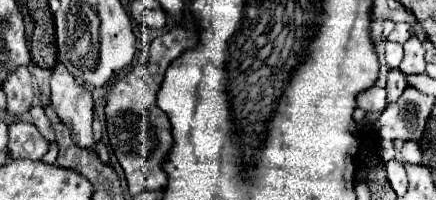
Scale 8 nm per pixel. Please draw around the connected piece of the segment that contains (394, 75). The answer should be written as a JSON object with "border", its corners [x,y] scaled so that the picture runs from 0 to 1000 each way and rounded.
{"border":[[[899,345],[899,355],[890,365],[890,415],[885,415],[885,465],[890,465],[885,525],[894,525],[899,505],[908,505],[908,495],[922,475],[922,455],[931,445],[931,425],[936,425],[936,415],[931,415],[922,355],[917,355],[917,345]]]}

